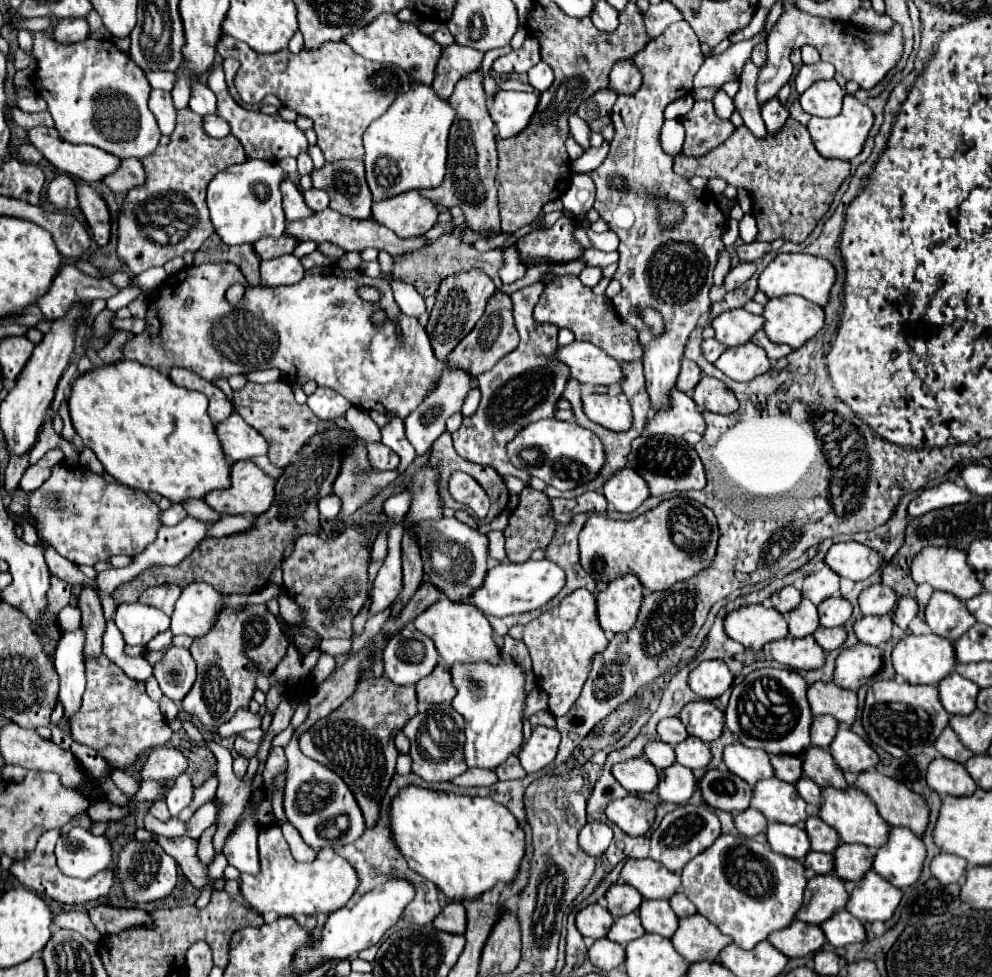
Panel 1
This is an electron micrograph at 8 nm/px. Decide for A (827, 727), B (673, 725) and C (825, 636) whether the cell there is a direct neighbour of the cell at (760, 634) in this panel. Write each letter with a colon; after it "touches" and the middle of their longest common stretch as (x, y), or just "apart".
A: apart
B: apart
C: apart

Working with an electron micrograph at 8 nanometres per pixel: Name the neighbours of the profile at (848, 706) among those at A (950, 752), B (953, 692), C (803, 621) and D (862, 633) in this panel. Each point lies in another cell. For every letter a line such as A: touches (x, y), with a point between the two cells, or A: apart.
A: apart
B: apart
C: apart
D: apart

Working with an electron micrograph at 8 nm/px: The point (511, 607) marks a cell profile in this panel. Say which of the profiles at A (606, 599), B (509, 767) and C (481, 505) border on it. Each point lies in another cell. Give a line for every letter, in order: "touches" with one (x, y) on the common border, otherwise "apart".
A: apart
B: apart
C: apart

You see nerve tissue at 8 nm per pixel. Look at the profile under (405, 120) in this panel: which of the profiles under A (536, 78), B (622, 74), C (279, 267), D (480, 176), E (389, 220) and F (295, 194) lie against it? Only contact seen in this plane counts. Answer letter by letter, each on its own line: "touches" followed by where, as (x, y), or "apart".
A: apart
B: apart
C: apart
D: touches (447, 149)
E: touches (396, 196)
F: apart

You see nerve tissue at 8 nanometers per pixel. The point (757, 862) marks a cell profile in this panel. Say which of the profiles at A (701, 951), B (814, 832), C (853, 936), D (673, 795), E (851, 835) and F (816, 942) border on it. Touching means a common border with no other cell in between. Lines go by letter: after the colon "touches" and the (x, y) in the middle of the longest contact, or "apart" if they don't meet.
A: touches (716, 926)
B: apart
C: apart
D: apart
E: apart
F: touches (780, 929)

